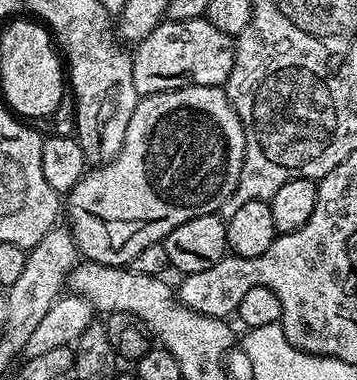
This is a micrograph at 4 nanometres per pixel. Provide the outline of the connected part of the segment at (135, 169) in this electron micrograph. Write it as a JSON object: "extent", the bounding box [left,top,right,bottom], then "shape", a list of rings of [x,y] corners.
{"extent":[64,85,244,266],"shape":[[[189,85],[183,89],[173,89],[167,93],[151,93],[143,96],[138,102],[136,111],[132,111],[132,123],[128,123],[128,131],[124,135],[124,147],[120,147],[120,155],[112,159],[106,165],[91,168],[72,187],[64,197],[64,217],[67,217],[70,234],[74,236],[74,242],[79,254],[85,260],[95,261],[98,265],[129,266],[144,251],[144,247],[152,247],[165,242],[166,236],[180,223],[188,223],[188,219],[196,219],[200,215],[218,213],[222,208],[224,199],[236,191],[236,183],[240,179],[240,171],[244,167],[244,127],[236,115],[236,111],[230,105],[230,100],[225,88],[216,85]]]}

